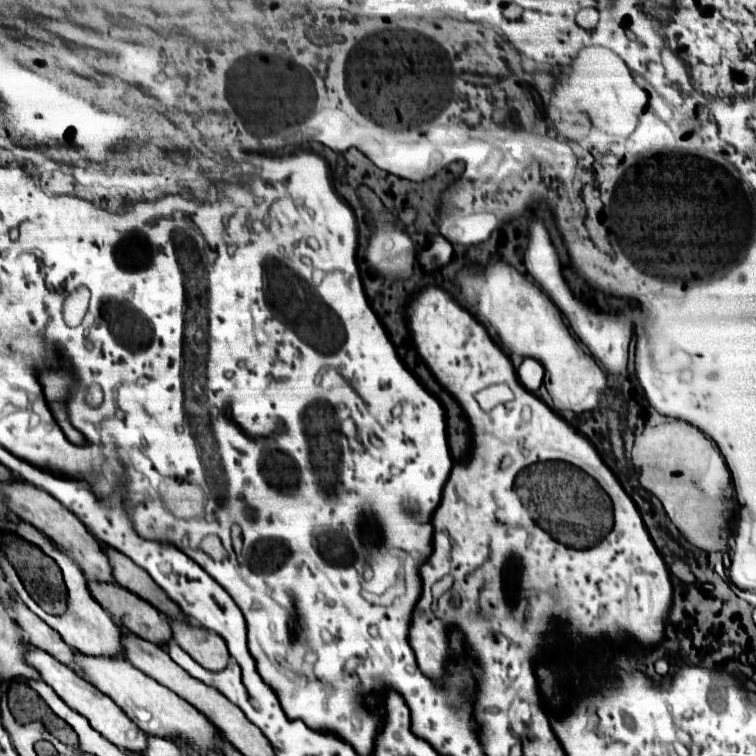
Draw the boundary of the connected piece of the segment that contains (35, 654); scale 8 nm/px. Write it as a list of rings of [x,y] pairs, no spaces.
[[[29,646],[25,658],[27,658],[29,664],[33,664],[33,666],[39,670],[41,678],[57,692],[57,696],[59,696],[69,708],[73,708],[75,712],[79,712],[81,716],[85,716],[85,718],[89,720],[89,724],[91,724],[99,734],[103,734],[109,742],[113,742],[117,748],[129,750],[129,752],[139,752],[139,754],[143,754],[143,752],[147,750],[147,736],[145,736],[145,732],[143,732],[139,726],[135,726],[135,724],[127,718],[127,714],[123,714],[123,710],[121,710],[109,696],[105,696],[103,692],[99,692],[93,684],[89,684],[89,682],[85,682],[83,678],[79,678],[73,670],[69,670],[69,668],[63,666],[63,664],[59,664],[53,656],[49,656],[47,652],[43,652],[43,650],[39,650],[39,648],[31,648],[31,646]]]

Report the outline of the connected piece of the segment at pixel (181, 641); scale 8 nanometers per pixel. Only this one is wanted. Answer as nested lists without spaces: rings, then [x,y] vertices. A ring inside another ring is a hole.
[[[169,620],[173,626],[173,638],[175,642],[203,668],[211,672],[221,672],[227,666],[229,660],[229,650],[217,634],[209,634],[203,628],[195,626],[185,626],[183,622]]]

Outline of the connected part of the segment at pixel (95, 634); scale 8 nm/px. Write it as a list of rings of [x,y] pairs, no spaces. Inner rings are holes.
[[[1,522],[1,526],[5,526],[3,530],[9,530],[13,534],[19,534],[21,538],[25,538],[27,542],[43,548],[43,552],[47,556],[51,556],[59,566],[61,566],[61,572],[63,572],[63,578],[65,578],[65,584],[67,584],[67,594],[69,594],[69,606],[67,606],[67,612],[63,616],[51,616],[47,614],[39,604],[29,596],[29,593],[25,588],[23,588],[23,583],[21,582],[15,568],[9,564],[9,560],[5,560],[1,556],[1,564],[3,564],[3,570],[7,574],[7,582],[11,584],[11,588],[17,592],[17,596],[27,604],[27,608],[31,612],[35,612],[43,622],[47,622],[53,630],[57,630],[61,634],[61,638],[73,648],[73,650],[79,650],[83,654],[93,654],[93,656],[105,656],[105,658],[125,658],[125,650],[123,650],[123,634],[119,630],[119,626],[113,624],[113,620],[109,618],[109,614],[105,614],[105,610],[93,600],[93,596],[89,594],[87,590],[87,582],[83,578],[83,572],[79,570],[79,566],[65,554],[61,552],[45,534],[41,534],[39,530],[35,530],[33,526],[25,524],[25,522]]]

